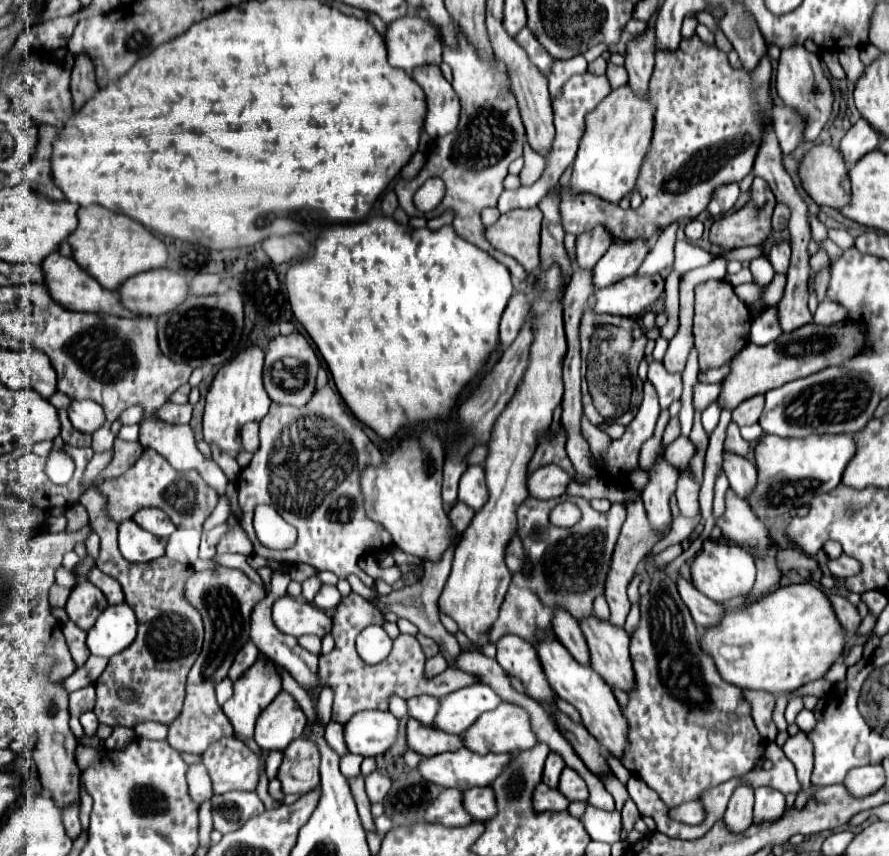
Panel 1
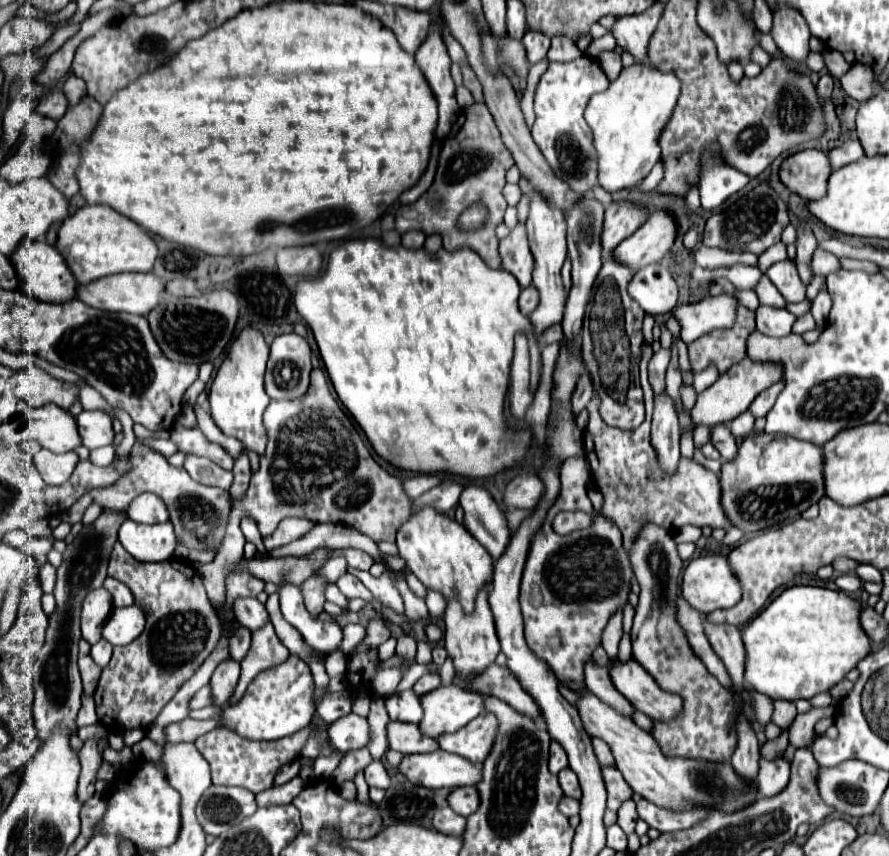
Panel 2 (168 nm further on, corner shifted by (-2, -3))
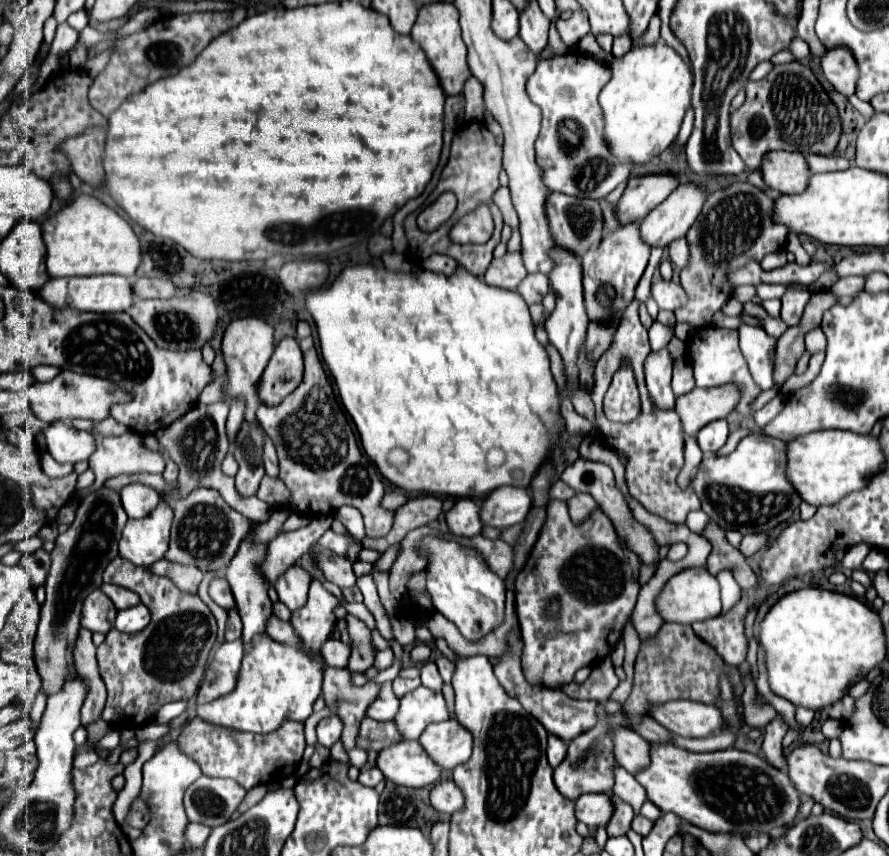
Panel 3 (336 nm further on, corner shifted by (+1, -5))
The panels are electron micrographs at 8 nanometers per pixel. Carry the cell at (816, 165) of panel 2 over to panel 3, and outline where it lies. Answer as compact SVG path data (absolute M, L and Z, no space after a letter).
M775 150L763 158L763 180L769 188L781 194L801 194L811 178L807 160L801 152Z

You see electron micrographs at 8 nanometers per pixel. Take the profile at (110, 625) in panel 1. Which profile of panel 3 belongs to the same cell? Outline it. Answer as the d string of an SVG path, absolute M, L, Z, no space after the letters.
M137 604L137 606L131 606L127 610L119 610L117 612L117 620L115 620L115 628L119 632L125 632L125 634L133 634L133 632L139 632L143 630L151 620L151 614L149 610L143 606L143 604Z

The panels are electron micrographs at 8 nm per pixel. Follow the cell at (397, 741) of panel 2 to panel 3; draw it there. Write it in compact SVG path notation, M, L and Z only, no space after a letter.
M365 718L359 730L359 748L363 750L385 750L397 742L401 742L403 736L399 736L399 728L395 728L395 722L377 722L371 718Z

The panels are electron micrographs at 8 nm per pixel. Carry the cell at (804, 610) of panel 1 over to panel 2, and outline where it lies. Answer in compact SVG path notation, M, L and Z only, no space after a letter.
M820 586L786 588L742 630L746 646L744 682L768 698L790 702L828 692L872 650L868 634L860 626L862 610L862 604L844 592Z

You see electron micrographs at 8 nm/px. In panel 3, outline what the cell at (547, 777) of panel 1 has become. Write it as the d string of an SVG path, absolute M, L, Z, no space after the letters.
M549 736L549 746L547 746L547 758L549 758L549 764L551 768L557 768L563 758L567 756L567 744L557 738L557 736Z

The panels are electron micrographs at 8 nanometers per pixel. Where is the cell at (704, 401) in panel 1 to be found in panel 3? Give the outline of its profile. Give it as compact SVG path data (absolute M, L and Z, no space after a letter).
M685 568L675 574L663 588L657 600L657 608L665 622L677 624L693 624L707 618L715 618L721 612L721 588L717 576L713 576L707 568Z

